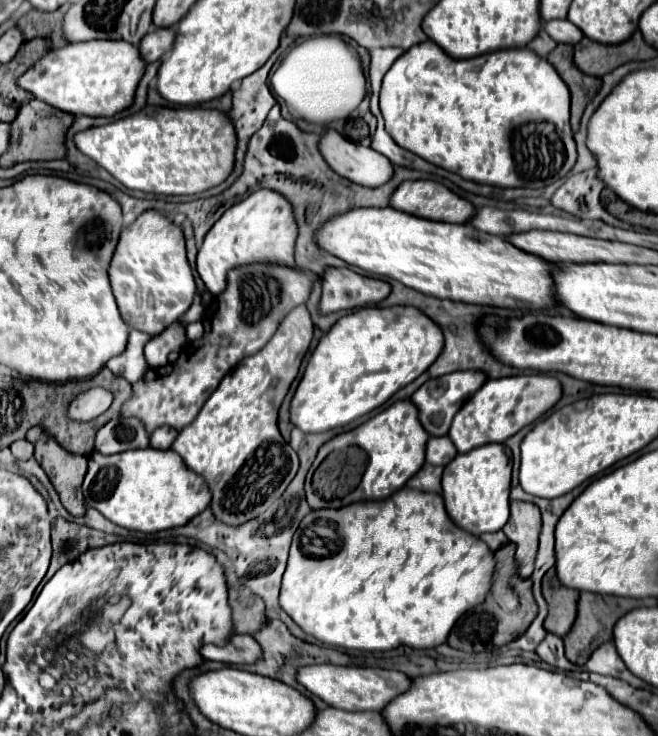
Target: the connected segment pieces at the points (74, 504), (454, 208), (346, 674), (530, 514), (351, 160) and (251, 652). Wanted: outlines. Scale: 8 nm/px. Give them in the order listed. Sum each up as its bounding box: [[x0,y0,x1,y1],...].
[[27,427,87,515],[389,181,473,223],[297,665,409,711],[503,501,541,579],[319,129,393,187],[199,635,261,663]]

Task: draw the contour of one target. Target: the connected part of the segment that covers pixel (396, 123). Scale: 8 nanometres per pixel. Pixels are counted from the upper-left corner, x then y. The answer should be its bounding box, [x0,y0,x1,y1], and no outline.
[381,41,577,189]

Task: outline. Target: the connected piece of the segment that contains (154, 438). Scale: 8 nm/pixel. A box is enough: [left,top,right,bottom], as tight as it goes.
[149,427,177,449]

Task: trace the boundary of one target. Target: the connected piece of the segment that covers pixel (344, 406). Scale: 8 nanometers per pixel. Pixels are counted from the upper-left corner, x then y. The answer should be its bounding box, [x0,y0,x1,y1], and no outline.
[289,307,441,433]

